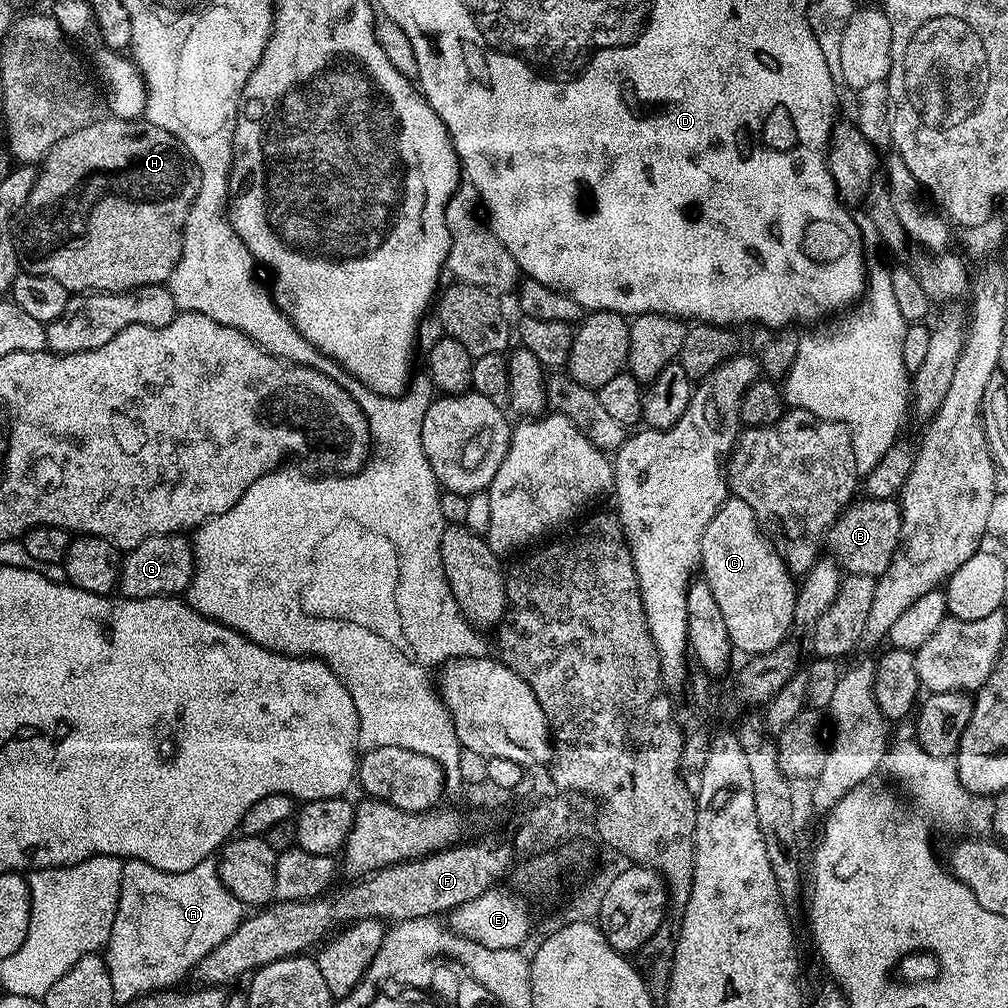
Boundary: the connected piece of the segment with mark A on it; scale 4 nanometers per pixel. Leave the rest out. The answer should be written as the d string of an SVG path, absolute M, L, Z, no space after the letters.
M215 859L198 862L194 870L163 872L141 860L125 860L122 870L122 886L118 898L118 914L110 930L106 959L110 970L110 986L114 986L117 1005L126 1006L131 1000L153 992L171 989L184 975L191 973L210 950L214 950L245 919L246 908L238 898L226 890L220 881L220 870Z

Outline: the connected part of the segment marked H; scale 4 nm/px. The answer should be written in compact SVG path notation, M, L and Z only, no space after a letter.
M109 115L108 120L93 119L91 124L66 134L58 143L48 151L39 165L36 181L28 200L18 210L18 227L14 232L16 241L16 257L21 269L30 275L44 275L46 278L60 282L70 294L87 294L90 292L131 292L133 288L150 286L151 284L163 285L172 277L174 266L178 266L178 258L182 254L184 241L184 227L188 211L200 189L200 171L196 162L184 151L183 144L178 137L162 130L162 126L149 124L147 119L123 120L114 115Z

